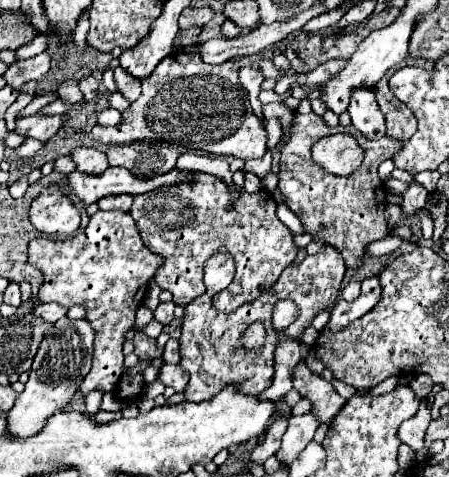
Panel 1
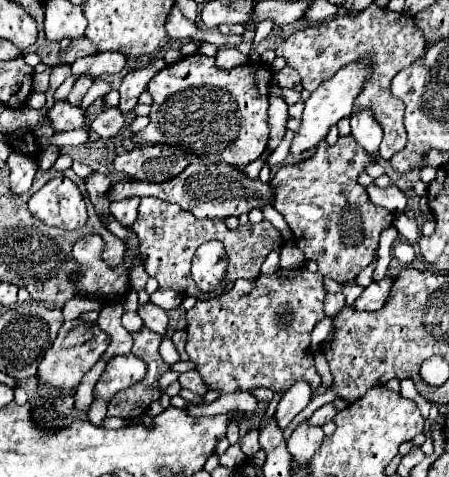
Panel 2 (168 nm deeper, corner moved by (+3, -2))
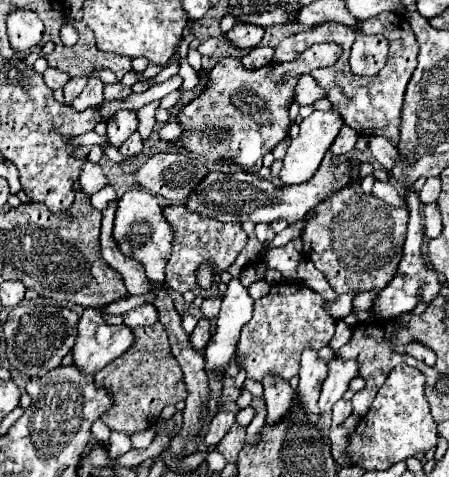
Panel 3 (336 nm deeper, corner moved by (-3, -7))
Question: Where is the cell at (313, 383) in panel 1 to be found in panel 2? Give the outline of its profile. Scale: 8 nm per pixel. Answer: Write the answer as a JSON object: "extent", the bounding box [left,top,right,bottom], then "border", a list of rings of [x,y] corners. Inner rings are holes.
{"extent":[186,269,326,395],"border":[[[278,269],[272,275],[260,275],[256,281],[238,279],[234,287],[218,297],[198,301],[188,313],[188,343],[186,353],[202,379],[210,383],[210,389],[220,389],[222,395],[234,391],[250,391],[252,387],[266,387],[276,391],[286,391],[292,387],[294,379],[306,379],[312,387],[320,385],[320,375],[314,369],[314,357],[310,353],[310,333],[318,321],[324,319],[322,301],[326,297],[322,275],[308,269]],[[280,313],[292,313],[290,325],[278,325],[276,317]]]}

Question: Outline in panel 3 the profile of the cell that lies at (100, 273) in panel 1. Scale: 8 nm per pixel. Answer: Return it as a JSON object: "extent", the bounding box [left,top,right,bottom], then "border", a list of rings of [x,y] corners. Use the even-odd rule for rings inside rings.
{"extent":[108,432,132,458],"border":[[[110,432],[110,446],[108,446],[108,452],[110,452],[112,458],[118,458],[118,456],[126,454],[130,448],[132,448],[130,438],[124,436],[124,432]]]}

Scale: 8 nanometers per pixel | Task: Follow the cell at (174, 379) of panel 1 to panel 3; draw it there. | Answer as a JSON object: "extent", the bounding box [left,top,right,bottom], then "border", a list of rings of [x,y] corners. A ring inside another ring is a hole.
{"extent":[220,378,240,402],"border":[[[224,378],[224,392],[220,394],[220,402],[234,402],[236,398],[238,398],[238,394],[240,394],[240,388],[236,388],[234,386],[234,378]]]}

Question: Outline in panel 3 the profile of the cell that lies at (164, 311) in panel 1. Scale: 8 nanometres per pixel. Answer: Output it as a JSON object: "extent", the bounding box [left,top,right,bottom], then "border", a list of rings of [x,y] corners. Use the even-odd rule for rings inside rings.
{"extent":[124,304,158,328],"border":[[[142,304],[124,314],[124,324],[130,328],[136,326],[152,326],[158,322],[158,310],[152,304]]]}

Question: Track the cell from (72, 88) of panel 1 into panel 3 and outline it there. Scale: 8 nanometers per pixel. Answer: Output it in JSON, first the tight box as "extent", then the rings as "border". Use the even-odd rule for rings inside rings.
{"extent":[72,76,104,112],"border":[[[92,76],[90,82],[86,84],[86,88],[82,90],[82,94],[72,102],[72,108],[78,110],[78,112],[82,112],[82,110],[88,110],[90,106],[100,104],[100,102],[104,100],[104,96],[102,96],[102,88],[104,88],[102,80],[98,80],[98,78]]]}

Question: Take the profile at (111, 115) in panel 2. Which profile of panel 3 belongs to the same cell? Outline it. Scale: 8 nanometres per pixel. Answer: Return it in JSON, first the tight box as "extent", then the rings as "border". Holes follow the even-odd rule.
{"extent":[118,132,142,156],"border":[[[134,132],[118,150],[120,150],[120,154],[124,154],[124,156],[132,156],[132,154],[140,152],[140,150],[142,150],[142,138],[140,138],[140,134]]]}

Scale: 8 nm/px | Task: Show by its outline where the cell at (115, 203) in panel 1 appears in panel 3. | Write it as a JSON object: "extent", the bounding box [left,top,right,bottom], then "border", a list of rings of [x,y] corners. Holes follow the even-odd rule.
{"extent":[114,190,172,282],"border":[[[146,190],[126,192],[118,200],[118,210],[116,210],[116,220],[114,220],[114,238],[126,256],[136,258],[138,262],[144,264],[148,280],[164,282],[164,264],[166,264],[166,258],[170,256],[172,228],[164,220],[162,208],[158,206],[156,196],[152,196]]]}

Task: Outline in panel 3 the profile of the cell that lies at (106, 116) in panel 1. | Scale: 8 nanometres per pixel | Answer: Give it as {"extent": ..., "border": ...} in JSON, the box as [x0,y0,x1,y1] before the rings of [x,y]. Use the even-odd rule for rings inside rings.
{"extent":[158,118,180,142],"border":[[[170,118],[166,124],[162,124],[162,126],[158,128],[158,136],[160,136],[162,140],[166,140],[166,142],[168,142],[168,140],[174,140],[174,138],[180,136],[180,134],[178,134],[178,132],[180,132],[178,126],[180,126],[180,124],[176,124],[174,118]]]}

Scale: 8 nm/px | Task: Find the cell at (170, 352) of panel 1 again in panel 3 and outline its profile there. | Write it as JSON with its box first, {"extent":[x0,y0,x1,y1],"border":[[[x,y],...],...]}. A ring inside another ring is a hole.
{"extent":[190,318,210,352],"border":[[[200,318],[198,324],[196,324],[196,328],[194,328],[194,332],[190,334],[190,346],[194,350],[202,352],[206,348],[208,340],[210,340],[210,324],[208,324],[206,318]]]}

